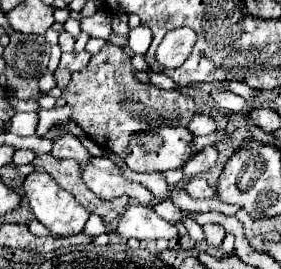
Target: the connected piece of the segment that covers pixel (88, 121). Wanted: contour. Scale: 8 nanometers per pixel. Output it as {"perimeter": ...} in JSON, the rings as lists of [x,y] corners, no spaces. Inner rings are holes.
{"perimeter":[[[105,45],[97,55],[91,57],[89,65],[73,73],[69,87],[63,91],[63,99],[73,107],[73,121],[103,149],[125,157],[129,137],[133,133],[155,129],[155,127],[187,127],[191,117],[197,113],[195,101],[181,91],[163,91],[155,85],[137,81],[131,57],[121,47]]]}

